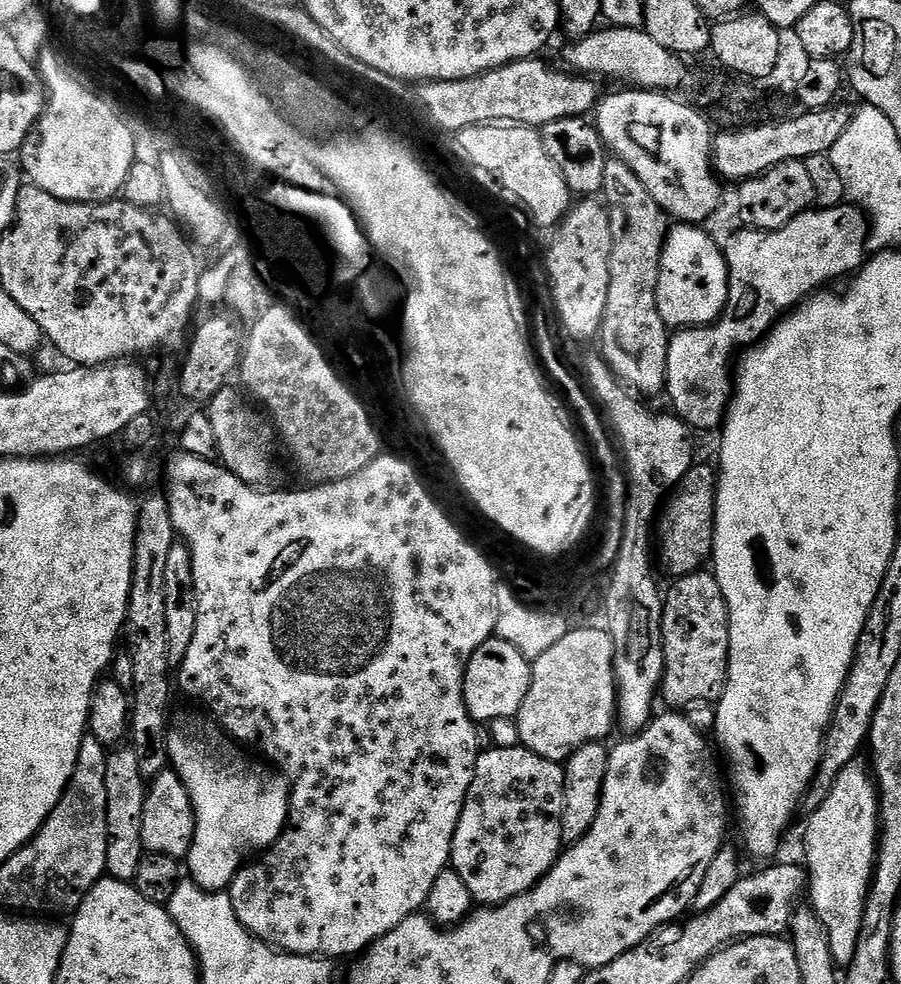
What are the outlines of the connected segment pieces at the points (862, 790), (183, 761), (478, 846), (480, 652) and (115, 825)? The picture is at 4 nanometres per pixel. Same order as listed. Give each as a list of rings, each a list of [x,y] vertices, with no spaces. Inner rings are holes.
[[[859,759],[851,760],[844,767],[842,774],[838,774],[838,778],[834,782],[834,786],[826,794],[826,798],[818,805],[817,808],[811,809],[812,817],[808,820],[808,825],[804,828],[804,860],[806,871],[808,873],[807,895],[812,895],[810,907],[816,913],[816,917],[822,922],[822,926],[826,930],[826,938],[830,944],[830,954],[833,962],[837,966],[846,966],[854,958],[854,949],[858,947],[858,930],[862,930],[862,914],[864,913],[864,903],[868,897],[868,887],[872,885],[872,870],[876,867],[876,849],[878,847],[878,833],[880,831],[880,794],[876,791],[876,782],[867,763],[860,764]]]
[[[212,722],[207,723],[188,724],[185,728],[173,727],[168,733],[168,759],[171,771],[177,772],[186,786],[196,815],[194,842],[186,857],[189,877],[207,892],[220,892],[231,885],[233,878],[251,857],[250,852],[262,852],[271,848],[283,834],[284,826],[288,822],[290,789],[287,780],[279,771],[273,770],[259,759],[251,760],[244,753],[247,751],[223,728]]]
[[[515,747],[481,751],[452,843],[451,867],[455,868],[458,874],[462,874],[462,882],[466,882],[473,901],[480,906],[505,904],[510,898],[531,890],[554,867],[564,844],[563,767],[557,761],[534,754],[529,748]]]
[[[493,638],[478,646],[464,671],[464,701],[470,718],[480,726],[491,720],[511,721],[530,690],[531,677],[532,664],[510,642]]]
[[[117,746],[108,754],[106,762],[106,872],[113,880],[135,881],[138,862],[146,854],[142,842],[142,814],[146,806],[146,782],[138,771],[138,757],[130,746]]]

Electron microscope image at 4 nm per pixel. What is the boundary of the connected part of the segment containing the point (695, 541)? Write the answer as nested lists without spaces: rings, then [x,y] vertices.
[[[693,463],[686,475],[676,483],[674,491],[667,497],[658,516],[658,560],[664,563],[669,577],[689,576],[692,572],[701,571],[711,561],[712,547],[716,537],[716,481],[718,472],[708,464]]]

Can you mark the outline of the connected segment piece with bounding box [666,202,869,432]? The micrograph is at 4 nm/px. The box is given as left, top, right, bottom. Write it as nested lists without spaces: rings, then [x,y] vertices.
[[[845,202],[833,208],[813,207],[773,232],[763,232],[747,226],[739,230],[741,232],[734,233],[729,238],[728,245],[725,243],[722,248],[724,260],[728,264],[728,297],[719,320],[704,328],[673,331],[668,342],[666,396],[672,399],[672,404],[676,407],[673,408],[675,415],[693,430],[701,428],[708,432],[711,428],[719,429],[723,425],[734,391],[734,361],[741,350],[759,344],[781,318],[809,296],[827,289],[831,280],[843,281],[849,274],[860,271],[860,266],[866,259],[869,221],[855,203]]]

